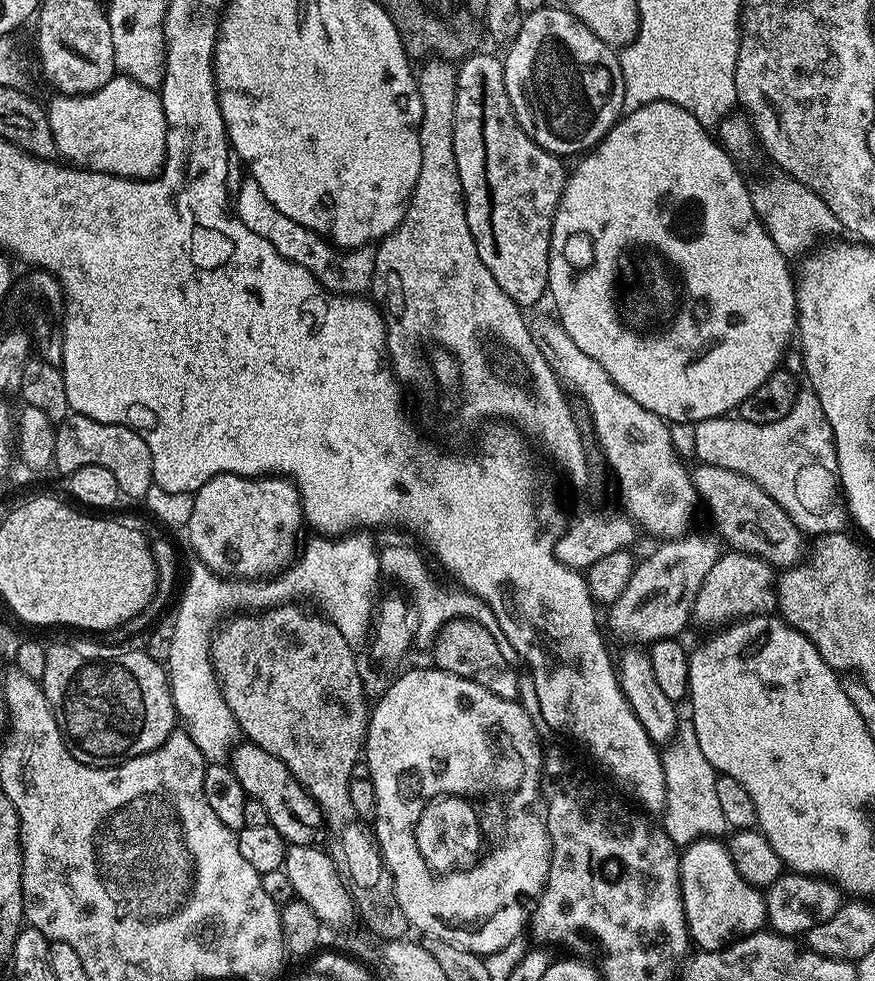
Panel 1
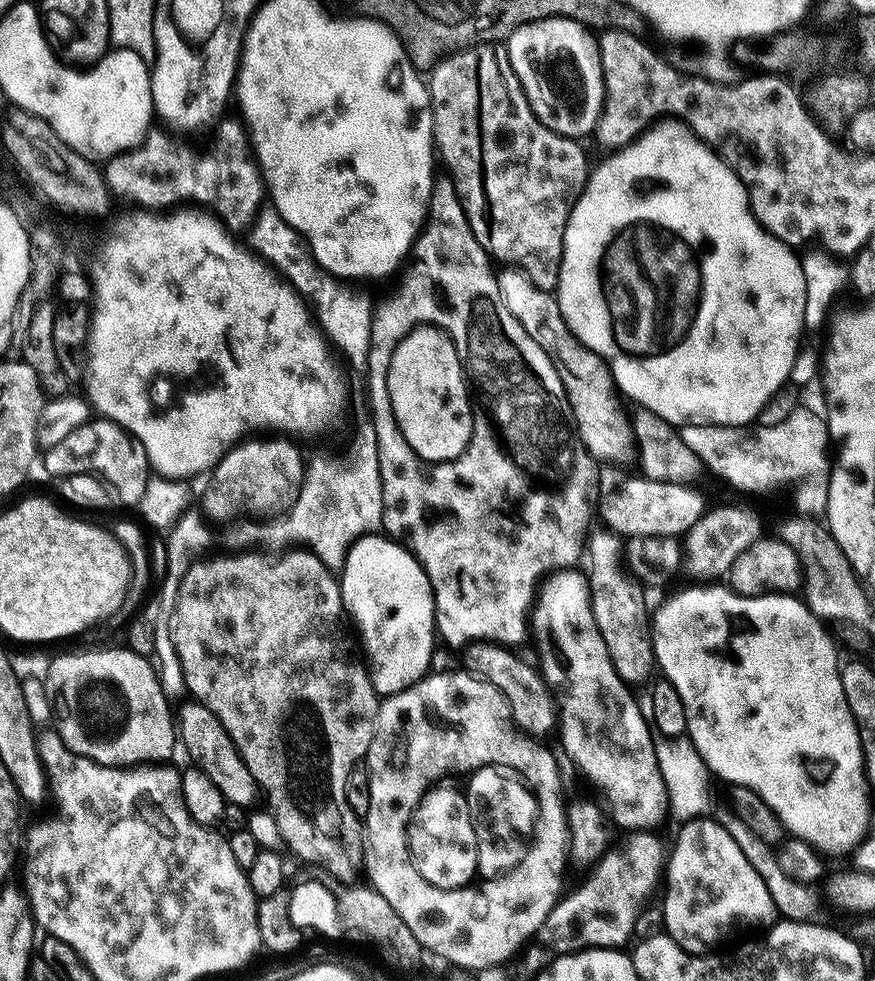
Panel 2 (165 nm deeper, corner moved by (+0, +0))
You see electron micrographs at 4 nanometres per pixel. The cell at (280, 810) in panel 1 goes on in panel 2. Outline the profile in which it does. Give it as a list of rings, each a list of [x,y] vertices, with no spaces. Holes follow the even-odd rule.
[[[191,703],[178,712],[178,736],[182,741],[182,748],[192,755],[193,765],[210,774],[210,780],[222,790],[227,803],[237,804],[246,810],[251,809],[255,805],[252,803],[256,800],[256,794],[258,795],[254,774],[250,774],[246,762],[240,756],[240,751],[234,746],[230,734],[226,734],[216,715],[204,704]]]

